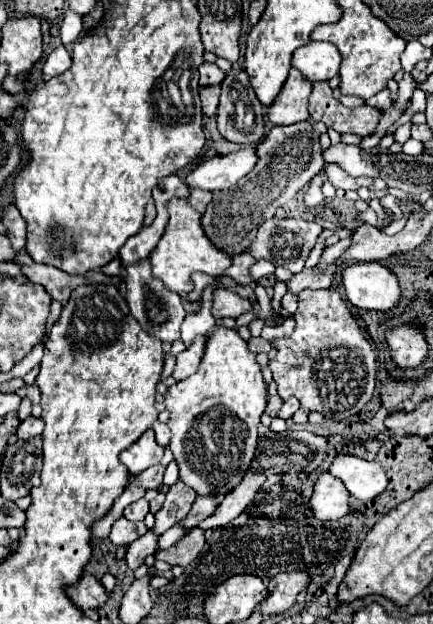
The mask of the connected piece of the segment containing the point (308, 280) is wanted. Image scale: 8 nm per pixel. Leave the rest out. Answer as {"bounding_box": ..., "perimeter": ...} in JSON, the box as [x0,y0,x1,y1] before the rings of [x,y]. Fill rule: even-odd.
{"bounding_box":[287,263,335,293],"perimeter":[[[335,263],[329,265],[323,273],[317,273],[315,269],[305,269],[293,275],[291,281],[287,281],[287,289],[291,293],[299,293],[301,289],[327,289],[333,281],[333,273],[335,273]]]}

